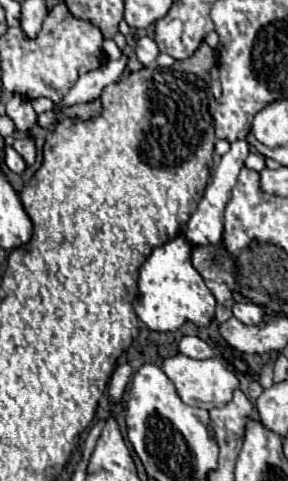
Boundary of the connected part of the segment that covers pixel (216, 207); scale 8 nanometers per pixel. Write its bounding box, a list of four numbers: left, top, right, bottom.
[185,140,249,246]

